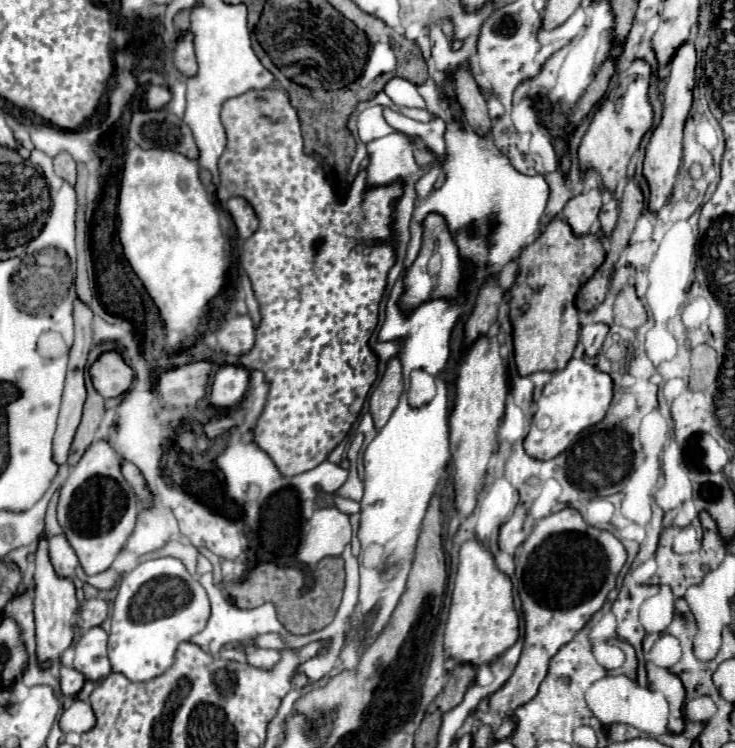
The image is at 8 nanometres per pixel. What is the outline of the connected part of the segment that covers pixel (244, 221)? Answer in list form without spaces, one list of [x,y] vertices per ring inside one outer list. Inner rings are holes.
[[[240,196],[230,198],[226,204],[226,210],[232,214],[240,238],[250,238],[256,232],[258,218],[256,218],[252,206],[244,198],[240,198]]]

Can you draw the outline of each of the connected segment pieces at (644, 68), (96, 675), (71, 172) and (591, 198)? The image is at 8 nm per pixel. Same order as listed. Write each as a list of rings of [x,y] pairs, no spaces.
[[[636,60],[632,62],[630,74],[640,74],[642,76],[642,84],[636,82],[634,86],[630,86],[630,90],[626,92],[626,96],[622,98],[622,104],[628,104],[628,102],[636,102],[636,104],[642,104],[644,108],[636,106],[636,108],[620,108],[620,112],[614,110],[614,102],[612,98],[604,98],[582,138],[582,144],[578,148],[578,158],[580,158],[580,166],[582,170],[596,170],[600,176],[602,176],[602,182],[604,186],[614,192],[616,190],[616,184],[620,182],[622,176],[626,176],[626,170],[628,170],[628,162],[634,154],[634,150],[640,146],[640,140],[642,136],[652,128],[652,118],[654,118],[654,112],[652,112],[652,106],[648,104],[648,98],[646,92],[644,92],[644,86],[648,88],[648,80],[650,80],[650,66],[642,60]]]
[[[98,626],[84,632],[78,644],[74,646],[74,668],[84,674],[86,680],[100,682],[112,672],[106,642],[108,634]]]
[[[58,154],[56,158],[54,158],[54,170],[56,170],[56,174],[60,176],[60,178],[64,178],[68,184],[76,184],[76,162],[72,160],[72,156],[70,154]]]
[[[592,188],[566,202],[564,218],[572,226],[574,234],[588,234],[598,222],[600,208],[602,208],[602,190]]]

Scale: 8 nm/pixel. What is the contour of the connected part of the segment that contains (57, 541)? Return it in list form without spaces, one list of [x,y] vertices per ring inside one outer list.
[[[54,536],[48,539],[48,554],[50,562],[58,576],[62,578],[74,578],[74,570],[78,566],[78,556],[70,548],[68,540],[64,536]]]

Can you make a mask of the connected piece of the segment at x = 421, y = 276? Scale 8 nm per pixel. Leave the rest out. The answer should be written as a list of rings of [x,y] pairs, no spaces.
[[[430,212],[422,222],[422,248],[416,260],[412,262],[412,266],[406,270],[404,292],[398,300],[398,306],[404,314],[408,314],[416,310],[420,304],[436,300],[436,298],[454,300],[460,292],[460,282],[462,282],[462,258],[454,242],[454,236],[448,230],[446,220],[440,214]]]

